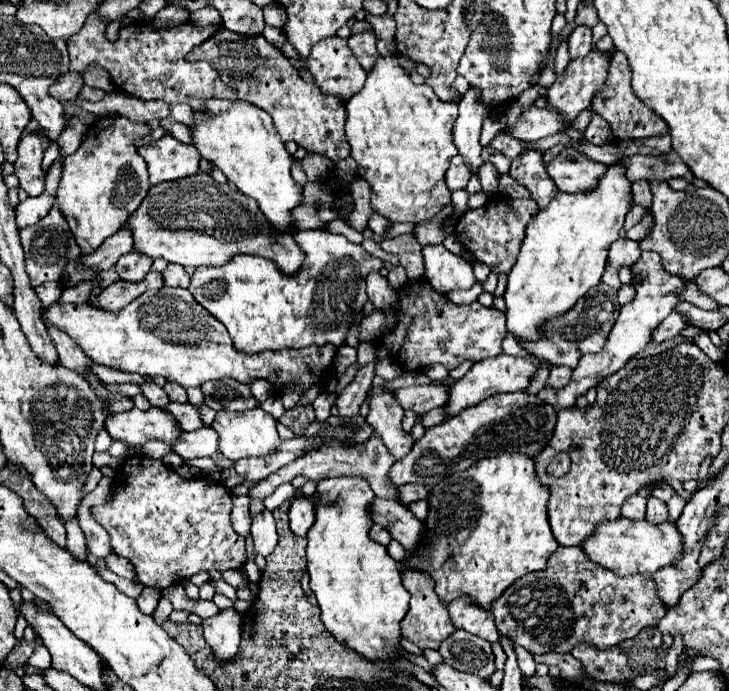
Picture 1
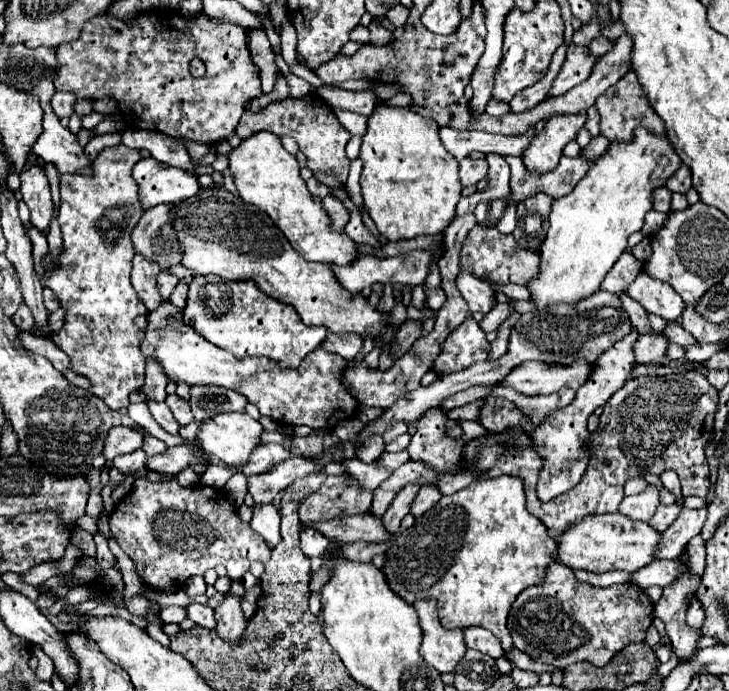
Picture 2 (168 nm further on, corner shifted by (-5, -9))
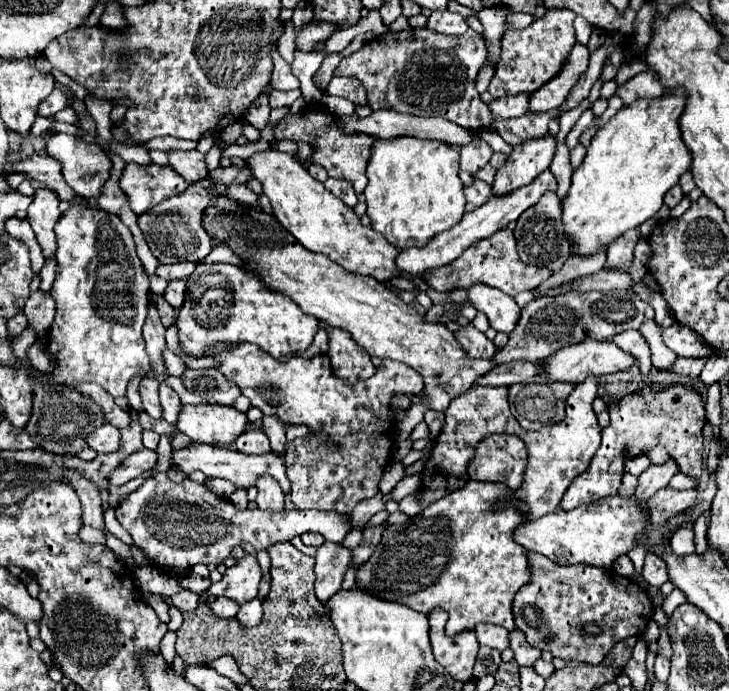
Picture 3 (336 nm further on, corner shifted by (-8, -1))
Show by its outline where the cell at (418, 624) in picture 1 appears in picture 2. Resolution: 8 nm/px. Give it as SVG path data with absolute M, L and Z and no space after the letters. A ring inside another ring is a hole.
M419 600L415 604L419 624L423 630L421 656L437 672L455 672L455 666L465 656L465 642L461 630L445 630L437 616L437 604L433 600Z

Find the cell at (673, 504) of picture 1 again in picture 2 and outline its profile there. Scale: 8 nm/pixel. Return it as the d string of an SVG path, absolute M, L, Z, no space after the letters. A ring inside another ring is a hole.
M665 470L665 472L661 474L659 480L663 482L663 486L665 486L667 490L671 490L671 492L677 496L677 504L681 504L683 498L681 498L681 490L679 490L679 478L677 478L677 474L673 474L673 470L671 470L671 472Z

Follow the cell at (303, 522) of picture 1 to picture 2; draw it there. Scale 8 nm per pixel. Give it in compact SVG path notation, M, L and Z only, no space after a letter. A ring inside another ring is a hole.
M305 530L301 534L301 550L305 556L323 556L329 548L329 540L323 534L317 534L315 530Z

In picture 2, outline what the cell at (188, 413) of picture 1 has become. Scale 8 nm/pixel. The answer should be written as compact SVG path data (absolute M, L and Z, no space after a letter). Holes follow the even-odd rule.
M147 400L147 406L149 406L151 416L157 420L157 424L159 424L165 432L169 432L169 434L177 434L179 424L177 424L177 420L173 418L173 414L171 414L171 410L167 408L165 402L159 404L159 402L153 402L153 400Z

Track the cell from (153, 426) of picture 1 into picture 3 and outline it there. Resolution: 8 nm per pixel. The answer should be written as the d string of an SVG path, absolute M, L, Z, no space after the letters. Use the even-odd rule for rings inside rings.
M102 424L96 432L92 432L86 438L88 446L92 450L96 450L98 454L108 454L108 452L116 452L120 448L120 430L114 428L112 424Z

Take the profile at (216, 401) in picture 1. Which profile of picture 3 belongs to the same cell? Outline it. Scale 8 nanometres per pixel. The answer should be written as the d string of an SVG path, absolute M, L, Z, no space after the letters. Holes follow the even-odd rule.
M206 368L206 370L186 370L182 376L182 382L188 392L204 396L210 402L232 406L236 398L240 396L240 388L224 378L220 370Z

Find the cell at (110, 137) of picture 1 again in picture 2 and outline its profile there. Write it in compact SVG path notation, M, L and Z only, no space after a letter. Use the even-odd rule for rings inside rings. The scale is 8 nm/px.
M113 146L103 148L93 162L93 176L81 174L63 174L61 176L61 208L59 208L59 226L63 236L63 254L59 256L59 268L45 278L45 286L51 288L61 308L65 310L65 324L59 332L53 334L53 342L61 348L69 360L71 370L79 376L85 376L91 382L91 392L101 398L111 410L121 410L129 406L129 392L141 390L145 380L145 358L141 354L141 334L147 322L147 310L137 298L131 282L131 260L133 260L133 242L131 230L139 222L143 208L137 196L137 182L131 178L133 166L141 160L139 150Z

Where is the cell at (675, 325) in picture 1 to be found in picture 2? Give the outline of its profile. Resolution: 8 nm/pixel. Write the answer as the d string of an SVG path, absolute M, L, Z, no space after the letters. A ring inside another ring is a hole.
M641 336L633 344L633 352L637 358L637 364L661 364L661 358L667 350L667 338L665 336Z

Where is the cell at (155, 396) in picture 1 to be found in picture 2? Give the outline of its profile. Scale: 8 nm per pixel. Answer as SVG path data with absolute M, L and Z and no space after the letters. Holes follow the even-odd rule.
M147 362L147 372L145 372L145 384L143 384L143 392L147 398L163 402L165 400L165 386L167 386L169 378L165 378L165 370L161 370L161 366L157 366L155 362Z

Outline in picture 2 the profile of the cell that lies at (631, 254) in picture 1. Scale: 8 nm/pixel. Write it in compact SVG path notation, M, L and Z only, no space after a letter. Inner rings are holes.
M621 294L619 298L621 298L623 308L627 310L627 314L629 314L629 318L631 318L633 326L639 330L639 334L659 334L657 330L653 330L653 328L651 328L649 318L647 318L647 312L645 312L645 308L643 308L639 302L635 302L635 300L633 300L633 298L629 298L627 294Z

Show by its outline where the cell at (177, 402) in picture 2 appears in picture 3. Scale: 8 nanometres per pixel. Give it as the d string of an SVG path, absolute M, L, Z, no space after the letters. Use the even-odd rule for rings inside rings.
M162 382L162 384L160 384L160 400L162 400L162 408L164 408L162 418L164 418L166 422L174 424L174 422L178 420L180 410L182 410L182 402L180 402L178 394L176 394L168 384Z

